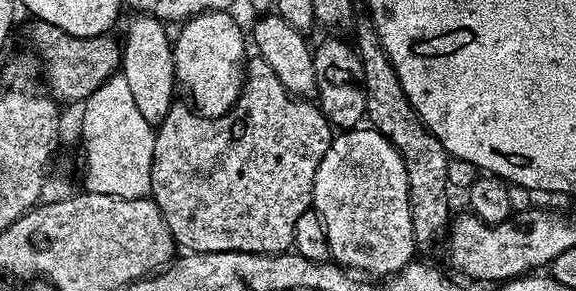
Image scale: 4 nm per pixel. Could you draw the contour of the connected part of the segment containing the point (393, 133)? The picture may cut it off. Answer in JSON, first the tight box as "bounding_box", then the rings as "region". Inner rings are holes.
{"bounding_box":[353,19,453,253],"region":[[[356,19],[355,40],[353,47],[359,53],[363,67],[363,91],[367,94],[366,119],[370,127],[375,128],[387,138],[401,154],[405,162],[405,174],[409,182],[409,214],[413,218],[413,234],[420,253],[427,252],[444,243],[449,231],[449,221],[453,212],[447,209],[447,192],[449,185],[449,157],[445,146],[428,130],[423,120],[416,114],[409,102],[401,82],[397,78],[397,70],[393,70],[393,62],[385,54],[379,41],[379,35],[370,19]]]}

